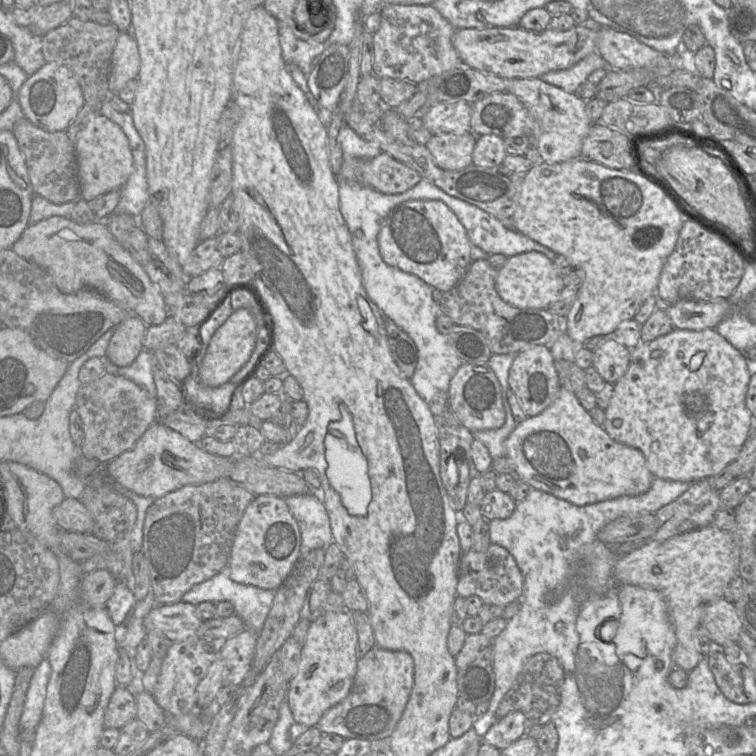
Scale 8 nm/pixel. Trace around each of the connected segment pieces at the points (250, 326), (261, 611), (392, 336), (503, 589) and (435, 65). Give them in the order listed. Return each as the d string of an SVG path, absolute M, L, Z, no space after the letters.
M238 309L218 328L208 345L199 368L200 382L207 387L221 386L240 371L251 357L256 345L256 324L246 309Z
M228 565L208 580L194 585L181 598L182 602L195 606L202 602L212 602L217 604L222 601L232 603L235 613L244 622L245 628L259 634L265 619L270 611L275 596L275 590L261 589L252 585L237 583L230 579L230 569Z
M385 317L384 325L391 356L401 372L410 379L418 363L418 348L413 339L392 319Z
M491 543L484 552L471 549L462 553L456 589L457 595L463 598L477 595L484 604L506 607L522 597L523 575L511 553L506 548Z
M387 5L380 9L380 14L380 28L373 34L373 74L377 78L389 77L418 84L462 63L452 44L452 36L456 29L433 5Z

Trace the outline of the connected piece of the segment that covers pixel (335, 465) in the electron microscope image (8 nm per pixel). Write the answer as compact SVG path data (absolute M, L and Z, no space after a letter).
M344 404L339 405L341 419L330 422L324 439L327 461L326 475L331 487L339 494L342 503L352 516L365 516L371 500L371 483L366 457L356 439L352 416Z

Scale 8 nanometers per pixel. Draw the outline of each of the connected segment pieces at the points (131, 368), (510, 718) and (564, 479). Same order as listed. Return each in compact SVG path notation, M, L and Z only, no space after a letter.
M143 349L133 363L126 367L118 367L112 364L107 357L101 359L104 364L104 372L129 379L145 389L151 397L156 397L152 371L155 364L153 352Z
M514 711L498 719L482 737L482 742L493 745L500 751L524 737L529 729L529 722L520 711Z
M566 332L562 333L548 347L550 347L559 377L560 390L549 407L540 414L527 417L517 424L505 440L504 453L514 464L516 478L527 483L531 488L547 492L577 506L620 496L636 496L648 491L655 477L648 470L643 453L639 449L626 446L612 439L604 427L594 422L570 388L570 371L576 364L576 352L583 347L575 343Z

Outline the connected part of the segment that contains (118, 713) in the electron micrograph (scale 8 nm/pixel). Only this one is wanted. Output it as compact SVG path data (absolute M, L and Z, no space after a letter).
M117 685L104 714L104 727L120 729L136 719L135 696L125 686Z

